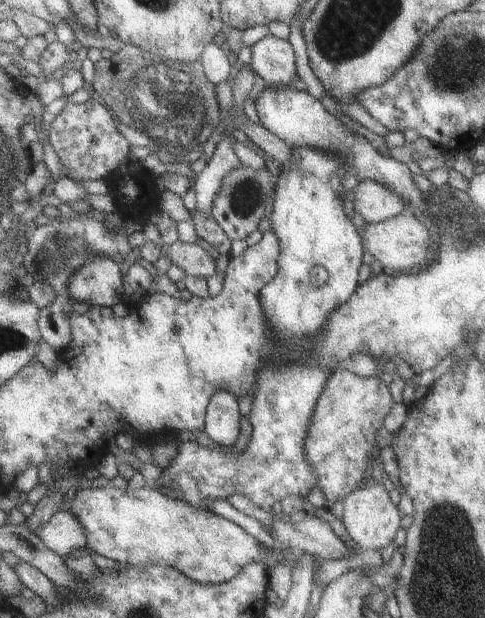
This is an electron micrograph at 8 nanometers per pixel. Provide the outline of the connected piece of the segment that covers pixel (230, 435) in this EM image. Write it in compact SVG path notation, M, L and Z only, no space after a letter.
M225 390L213 392L205 413L203 432L212 444L235 448L240 434L239 406L237 398Z

